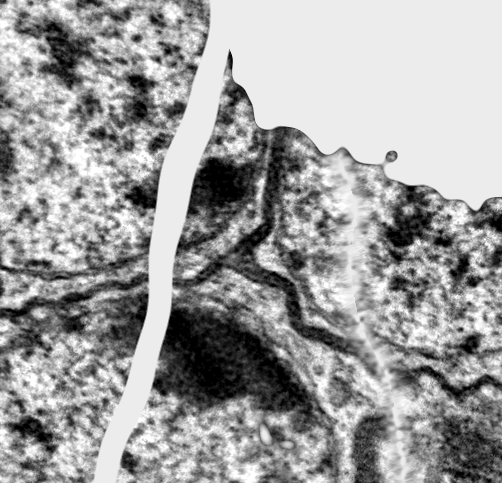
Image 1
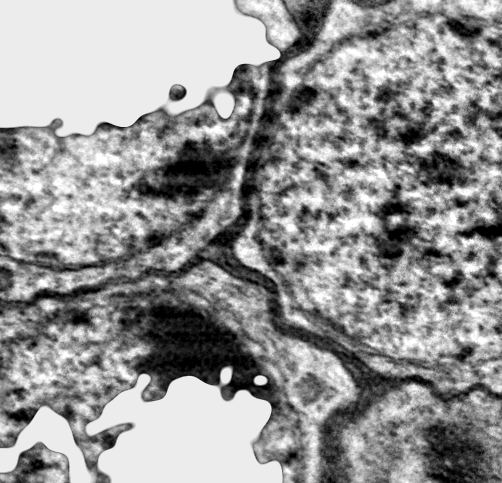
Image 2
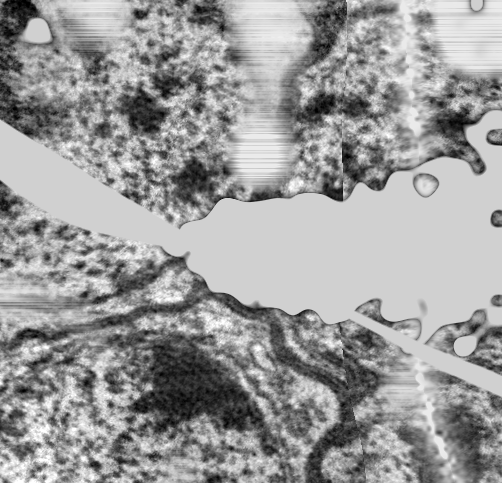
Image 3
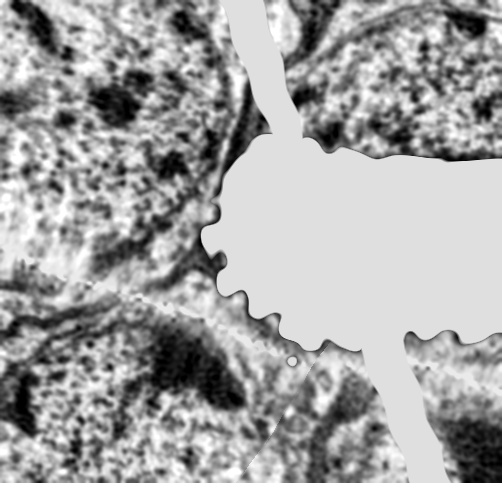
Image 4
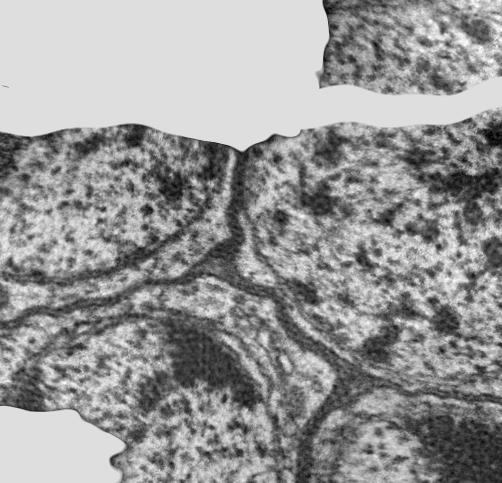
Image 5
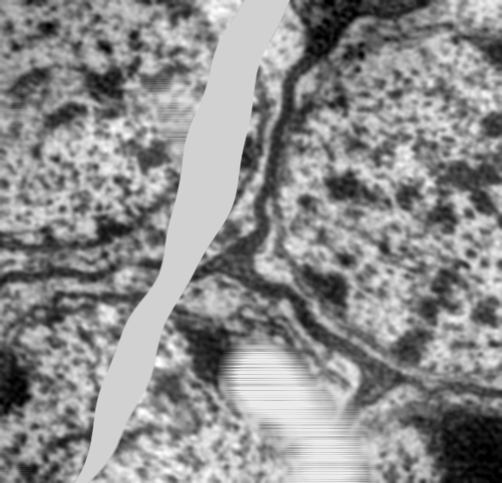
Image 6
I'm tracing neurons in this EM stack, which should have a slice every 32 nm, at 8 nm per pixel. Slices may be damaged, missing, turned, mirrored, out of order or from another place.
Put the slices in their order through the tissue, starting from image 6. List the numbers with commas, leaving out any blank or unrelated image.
6, 5, 4, 3, 2, 1

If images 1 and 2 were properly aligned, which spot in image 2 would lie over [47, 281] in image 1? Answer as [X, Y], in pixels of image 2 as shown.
[57, 273]

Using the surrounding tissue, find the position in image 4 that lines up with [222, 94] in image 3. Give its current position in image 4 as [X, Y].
[198, 93]

